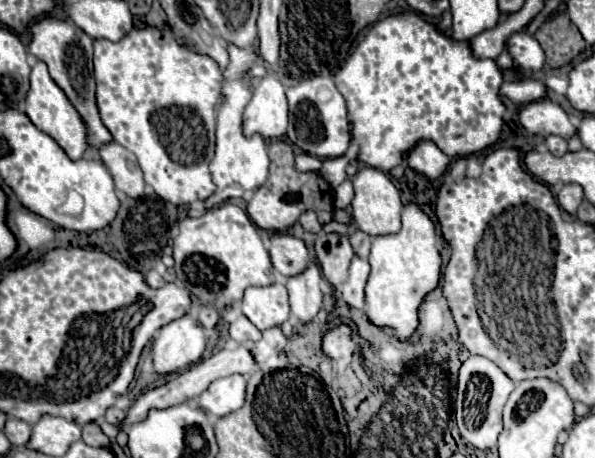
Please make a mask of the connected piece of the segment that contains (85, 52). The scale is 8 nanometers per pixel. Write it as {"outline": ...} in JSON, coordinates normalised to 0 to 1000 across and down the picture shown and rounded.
{"outline":[[[76,37],[62,55],[55,55],[55,90],[49,98],[49,116],[72,133],[82,146],[86,172],[106,194],[119,229],[126,229],[126,242],[139,260],[146,277],[146,312],[150,325],[163,338],[166,321],[176,312],[187,312],[190,299],[173,273],[160,221],[160,168],[156,168],[156,85],[146,81],[126,50],[96,41],[96,37]]]}

